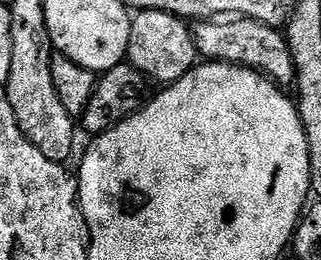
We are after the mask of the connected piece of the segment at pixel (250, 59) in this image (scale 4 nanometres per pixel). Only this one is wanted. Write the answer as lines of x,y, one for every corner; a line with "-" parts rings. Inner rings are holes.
227,18
222,22
203,22
197,28
200,57
221,64
242,64
280,86
295,82
295,63
287,45
286,35
280,29
270,28
256,20

